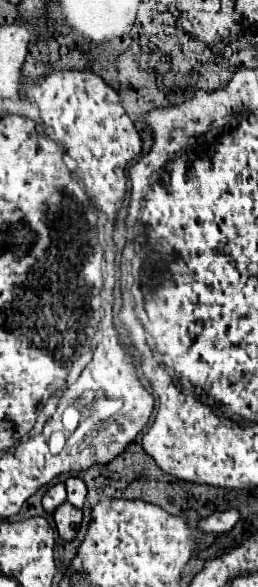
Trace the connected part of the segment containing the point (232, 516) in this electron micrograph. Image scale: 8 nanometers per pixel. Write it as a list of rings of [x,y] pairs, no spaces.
[[[227,509],[227,511],[215,511],[209,517],[201,519],[197,523],[197,531],[201,533],[227,533],[233,529],[233,525],[239,521],[239,511],[237,509]]]

